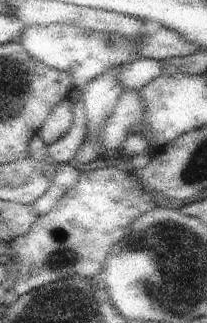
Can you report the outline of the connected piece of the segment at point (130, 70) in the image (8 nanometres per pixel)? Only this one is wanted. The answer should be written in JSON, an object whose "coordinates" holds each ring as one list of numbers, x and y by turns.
{"coordinates":[[150,57,124,65,116,72,123,91,139,92,162,73,160,61]]}

